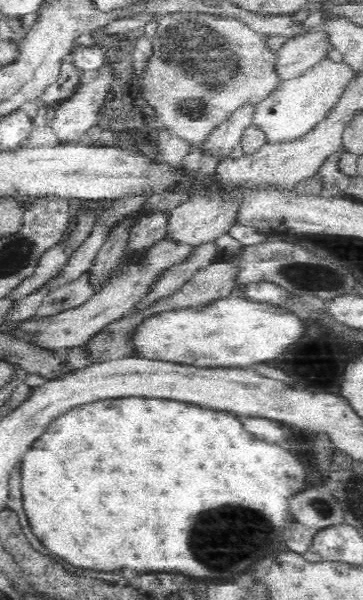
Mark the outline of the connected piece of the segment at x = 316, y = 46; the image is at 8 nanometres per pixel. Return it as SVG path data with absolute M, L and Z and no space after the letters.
M320 30L308 32L308 34L304 34L304 36L290 38L290 40L285 41L276 54L274 54L275 59L271 69L280 83L295 80L296 78L300 78L311 66L327 58L327 52L330 48L332 48L332 45L329 40L327 40L327 36Z

